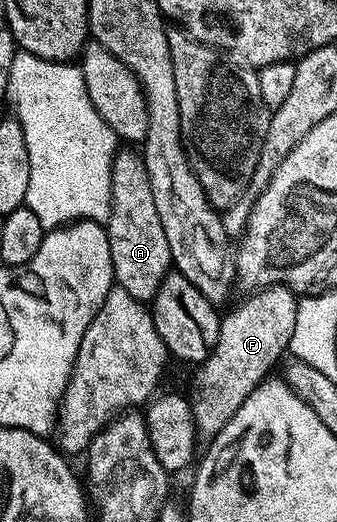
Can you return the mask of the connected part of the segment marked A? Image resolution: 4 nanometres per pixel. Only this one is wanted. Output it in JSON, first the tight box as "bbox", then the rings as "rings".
{"bbox":[106,153,170,304],"rings":[[[139,153],[123,154],[115,171],[110,216],[106,223],[112,277],[115,285],[126,288],[130,296],[148,304],[155,298],[164,278],[170,273],[170,244],[166,244],[166,232],[162,232],[158,208],[154,208],[154,192],[150,188],[150,176],[146,172],[143,157]]]}

